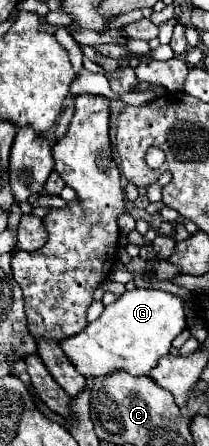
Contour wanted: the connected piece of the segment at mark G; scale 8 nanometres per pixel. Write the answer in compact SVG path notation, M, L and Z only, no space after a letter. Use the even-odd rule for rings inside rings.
M135 288L131 292L125 292L117 302L105 306L103 314L95 322L89 322L83 332L61 340L59 346L71 360L71 364L77 368L77 372L85 378L109 376L119 370L125 370L133 376L147 376L151 368L155 368L155 362L161 356L169 354L171 342L183 328L185 328L185 312L183 312L183 300L179 296L155 288Z

